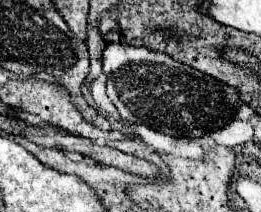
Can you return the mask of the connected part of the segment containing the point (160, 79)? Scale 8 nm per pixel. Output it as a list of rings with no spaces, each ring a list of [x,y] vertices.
[[[123,42],[109,44],[103,52],[103,72],[107,74],[107,96],[113,100],[121,120],[145,124],[167,136],[201,138],[229,124],[239,108],[241,96],[227,84],[211,84],[203,72],[175,62],[163,52],[129,46]]]

